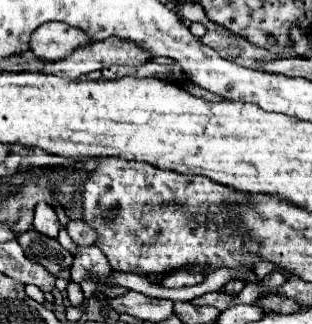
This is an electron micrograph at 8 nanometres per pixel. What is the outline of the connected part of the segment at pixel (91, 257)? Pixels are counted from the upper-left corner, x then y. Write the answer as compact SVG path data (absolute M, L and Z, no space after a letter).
M96 246L78 248L78 254L74 256L72 264L72 282L86 282L90 276L96 276L98 282L106 282L114 270L110 268L106 256Z

